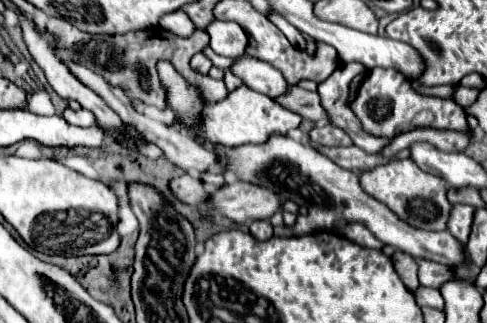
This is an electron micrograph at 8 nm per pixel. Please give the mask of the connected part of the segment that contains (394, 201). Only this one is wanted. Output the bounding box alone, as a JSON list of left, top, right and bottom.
[360,159,452,231]

